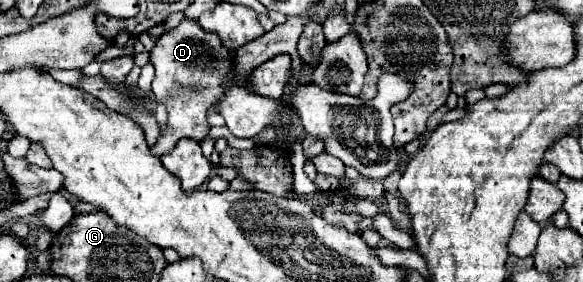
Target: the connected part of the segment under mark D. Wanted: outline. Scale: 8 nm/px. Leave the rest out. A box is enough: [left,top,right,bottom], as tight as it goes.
[151,20,251,156]

